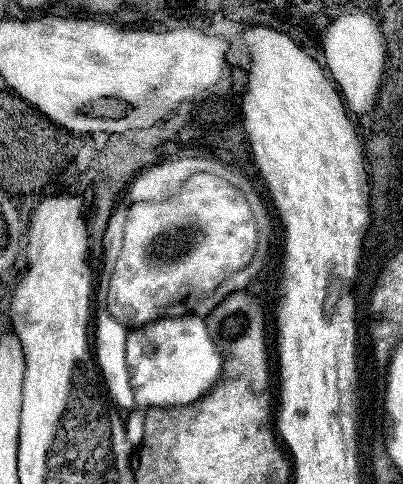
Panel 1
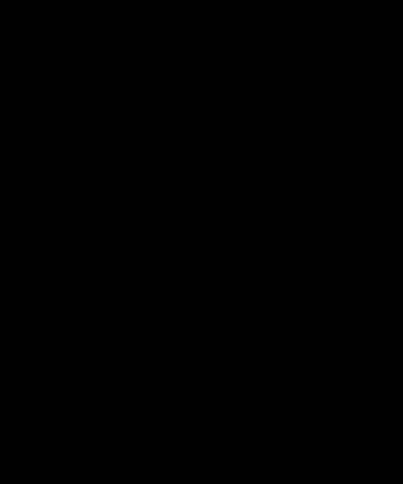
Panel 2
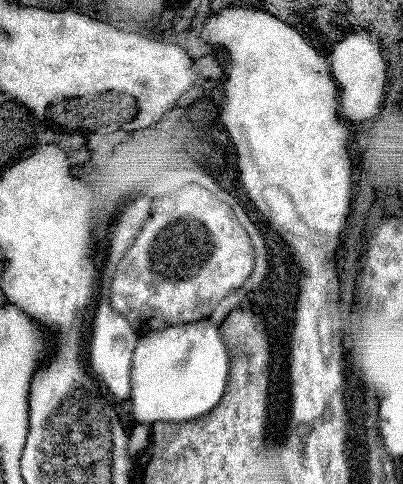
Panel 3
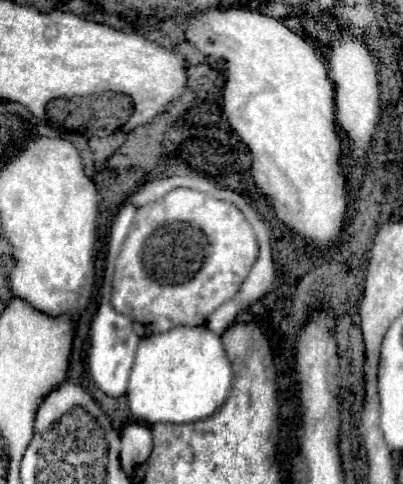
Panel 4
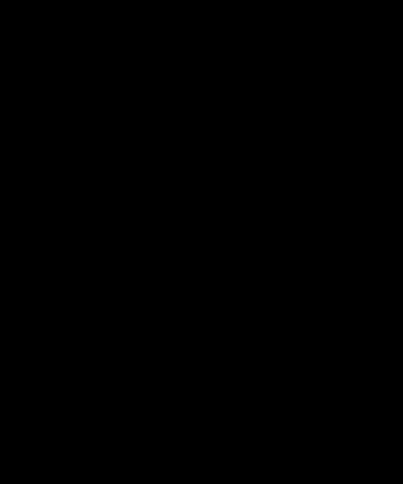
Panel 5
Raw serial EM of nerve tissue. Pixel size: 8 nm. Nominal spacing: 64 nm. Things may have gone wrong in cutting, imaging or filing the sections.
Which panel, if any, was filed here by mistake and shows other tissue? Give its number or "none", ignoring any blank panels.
none

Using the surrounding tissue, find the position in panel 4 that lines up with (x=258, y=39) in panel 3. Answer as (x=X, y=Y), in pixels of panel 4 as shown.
(x=265, y=48)

